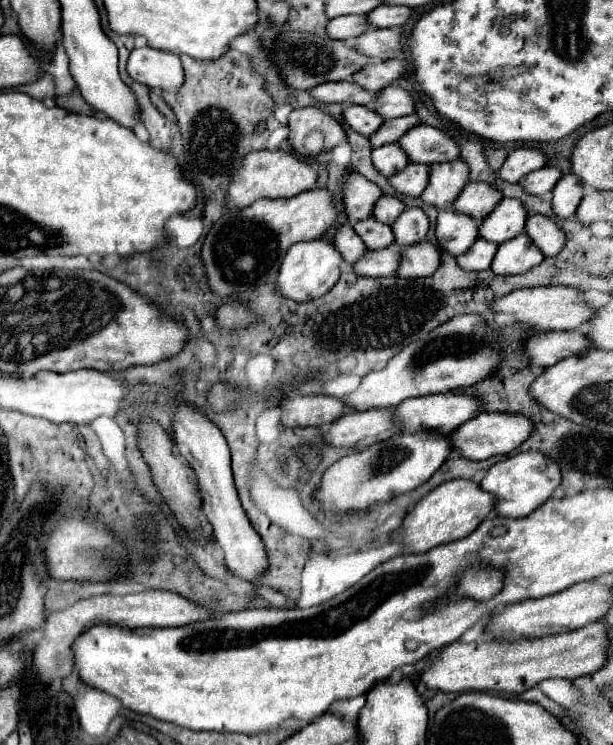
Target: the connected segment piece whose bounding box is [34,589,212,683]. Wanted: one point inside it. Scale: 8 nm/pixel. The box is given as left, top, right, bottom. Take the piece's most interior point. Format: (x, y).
(54, 657)

